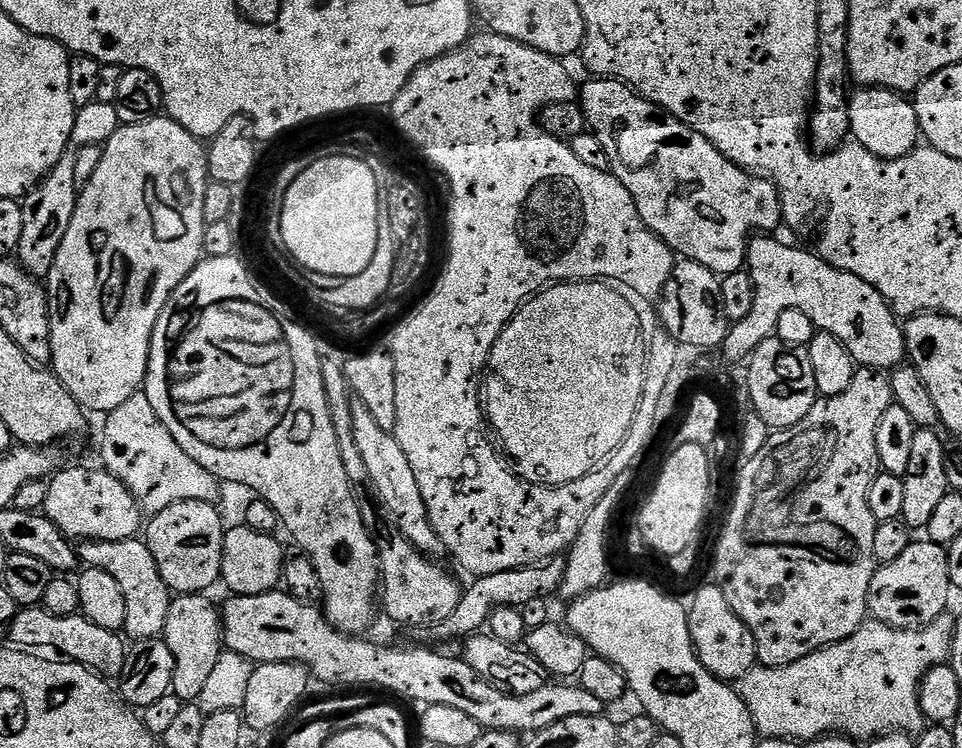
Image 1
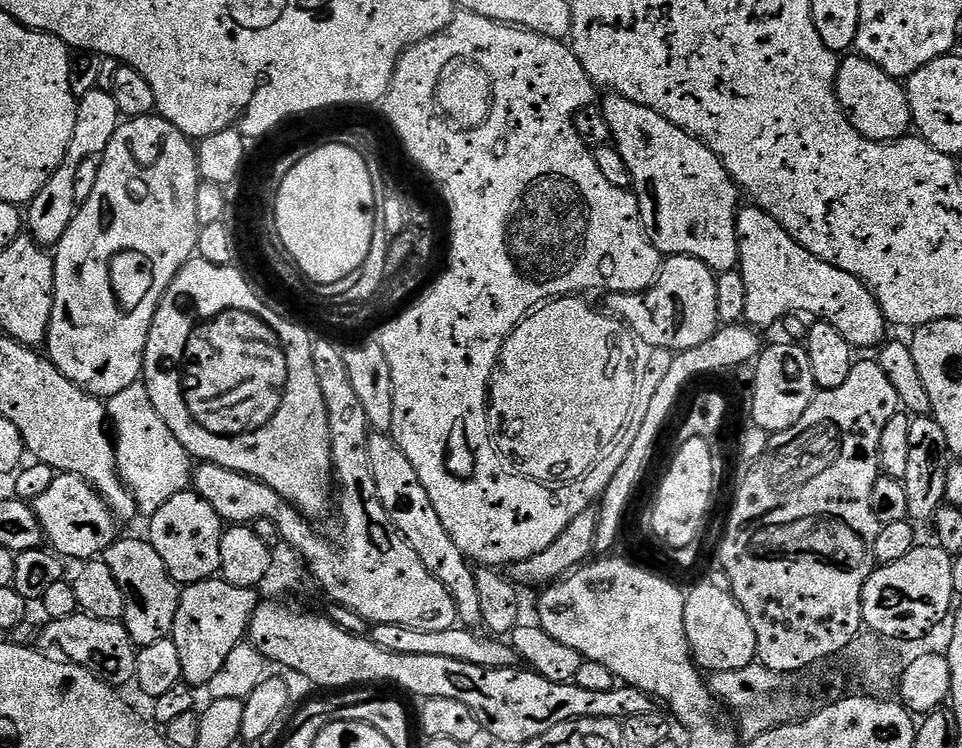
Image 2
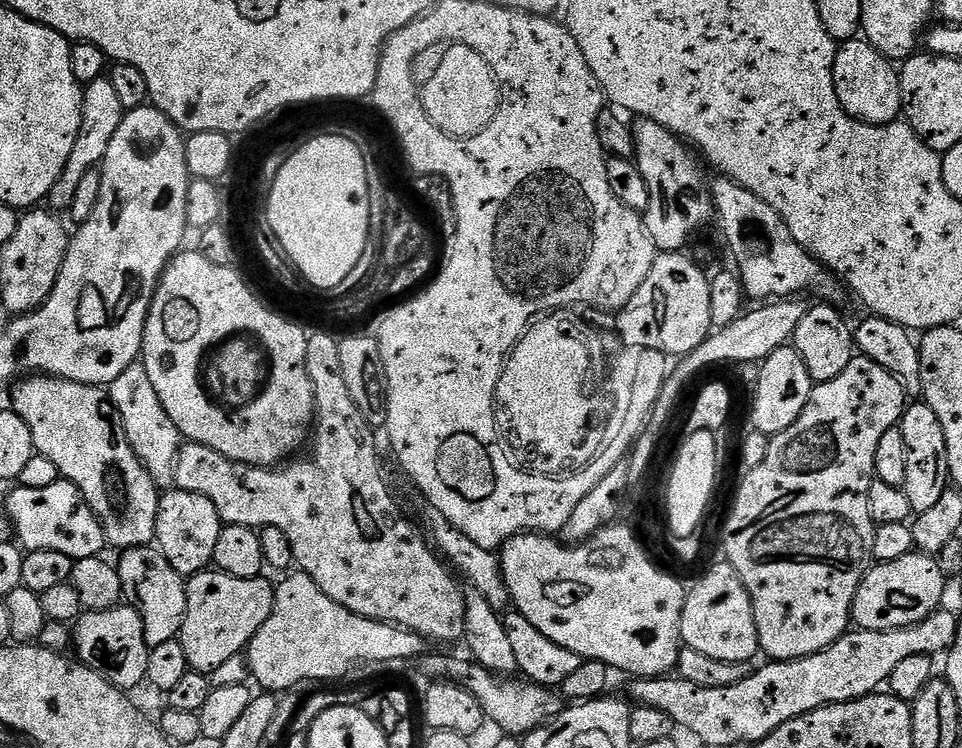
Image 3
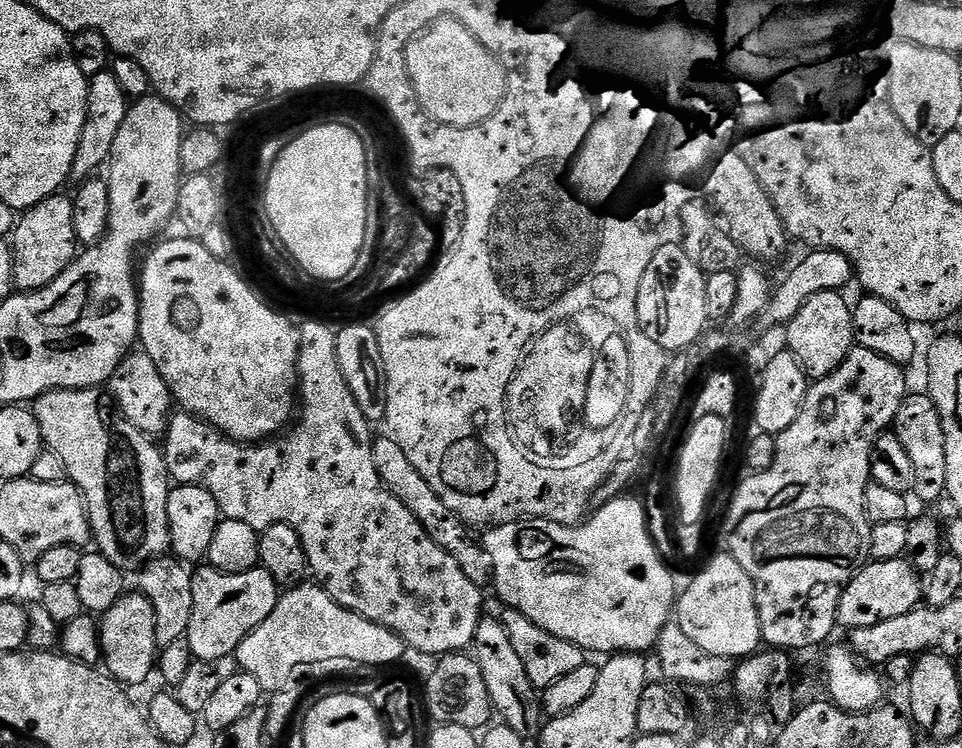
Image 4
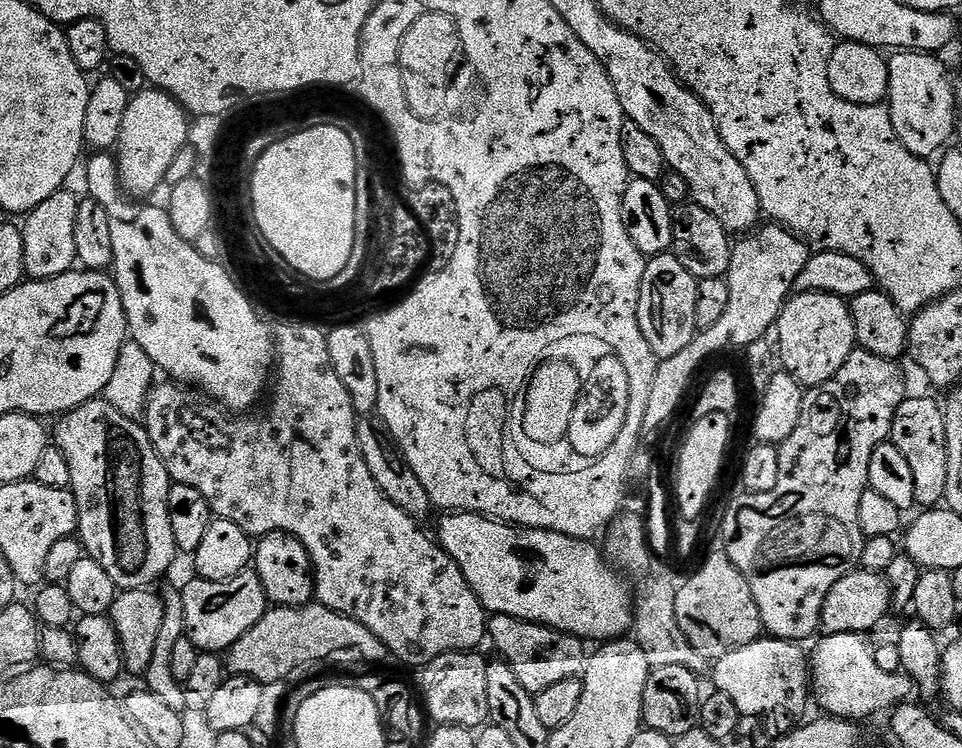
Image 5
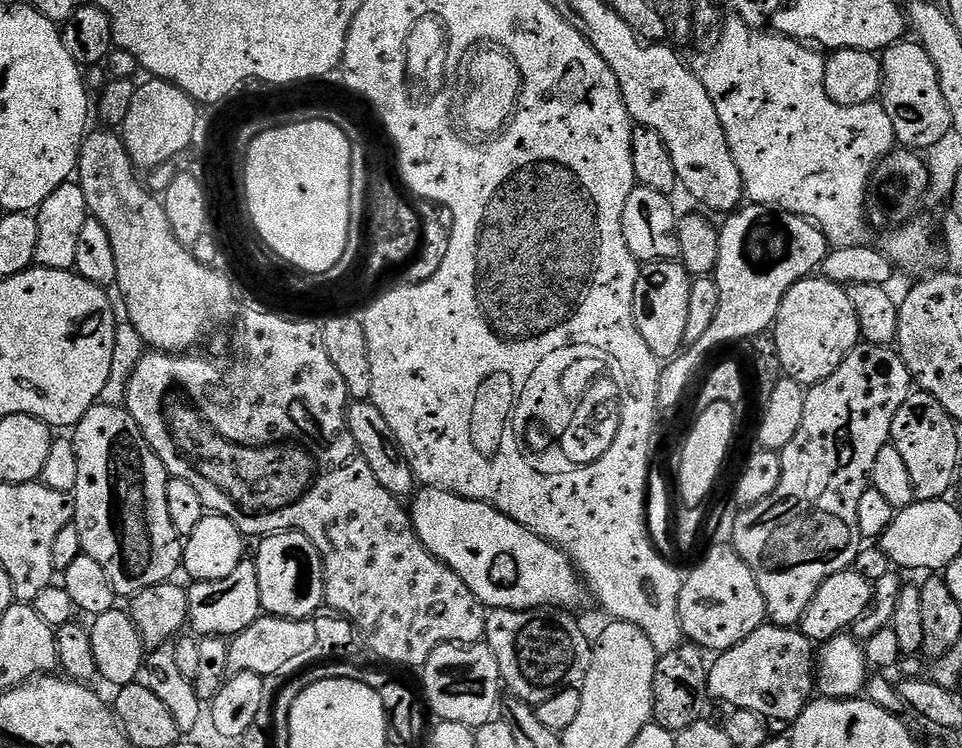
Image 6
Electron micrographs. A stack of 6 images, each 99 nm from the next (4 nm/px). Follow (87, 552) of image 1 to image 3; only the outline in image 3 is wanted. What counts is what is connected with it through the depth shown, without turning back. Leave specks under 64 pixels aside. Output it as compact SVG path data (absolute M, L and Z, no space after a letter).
M156 546L126 548L119 556L116 569L118 578L122 578L123 599L142 618L149 649L162 646L162 642L177 639L186 614L188 585L185 577L180 576L178 570L170 566L170 562L166 562L166 558Z

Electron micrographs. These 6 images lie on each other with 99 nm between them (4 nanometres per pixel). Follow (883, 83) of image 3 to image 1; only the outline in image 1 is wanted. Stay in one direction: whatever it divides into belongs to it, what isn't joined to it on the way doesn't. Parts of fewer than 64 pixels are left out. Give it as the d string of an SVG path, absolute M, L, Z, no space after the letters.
M857 87L855 91L848 97L851 139L883 160L909 156L922 140L915 103L907 95L890 88Z

